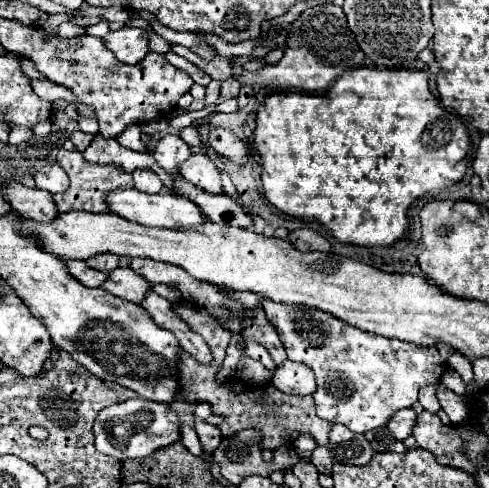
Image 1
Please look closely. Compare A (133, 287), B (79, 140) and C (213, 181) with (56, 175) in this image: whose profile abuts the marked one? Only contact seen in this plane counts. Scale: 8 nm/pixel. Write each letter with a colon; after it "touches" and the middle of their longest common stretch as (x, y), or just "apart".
A: apart
B: apart
C: apart

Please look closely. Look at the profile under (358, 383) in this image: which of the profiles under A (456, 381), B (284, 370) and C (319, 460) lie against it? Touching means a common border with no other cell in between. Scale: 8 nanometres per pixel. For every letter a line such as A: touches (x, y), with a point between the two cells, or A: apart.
A: touches (442, 375)
B: touches (310, 368)
C: touches (348, 428)

